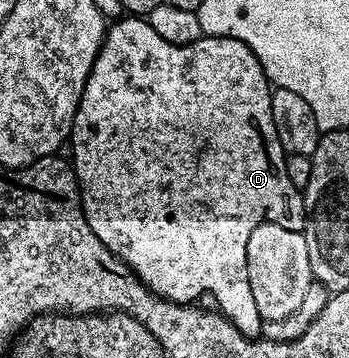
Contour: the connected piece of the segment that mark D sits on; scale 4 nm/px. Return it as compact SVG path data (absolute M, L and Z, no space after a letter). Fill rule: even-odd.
M120 17L108 26L103 44L93 63L93 69L85 81L75 120L71 123L69 148L70 162L79 178L79 194L83 201L83 212L89 221L89 229L97 233L101 245L114 253L122 263L126 263L135 276L155 295L171 303L194 304L203 293L213 293L218 310L247 339L257 339L263 333L263 318L257 313L253 301L253 289L249 289L249 269L247 268L247 246L253 229L262 223L276 223L285 229L302 231L307 221L303 193L293 185L287 172L287 152L277 137L277 125L273 125L273 105L271 92L273 85L267 80L267 71L261 69L261 61L245 45L233 37L213 37L203 35L189 44L173 44L153 29L143 17Z

